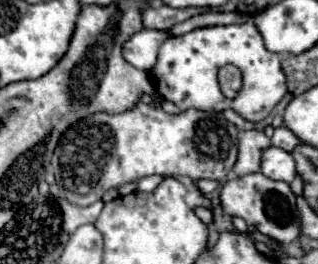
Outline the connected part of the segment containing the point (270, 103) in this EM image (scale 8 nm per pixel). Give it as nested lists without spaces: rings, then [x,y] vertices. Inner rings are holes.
[[[251,17],[241,25],[201,27],[181,37],[169,37],[159,49],[159,59],[149,71],[149,79],[155,91],[163,99],[175,103],[181,111],[191,107],[205,111],[235,109],[249,121],[265,119],[287,93],[281,61],[275,53],[267,51]],[[227,63],[239,67],[243,73],[243,89],[235,99],[227,99],[217,83],[217,71]]]

